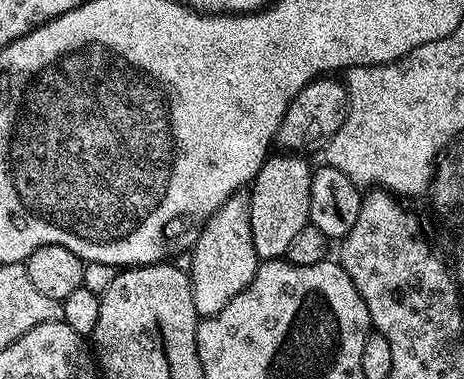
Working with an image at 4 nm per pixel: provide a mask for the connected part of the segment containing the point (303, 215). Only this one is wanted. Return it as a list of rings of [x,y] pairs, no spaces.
[[[299,155],[268,156],[249,186],[251,210],[249,223],[253,227],[253,247],[261,259],[283,259],[289,243],[311,220],[309,195],[311,194],[312,166],[307,166]]]

